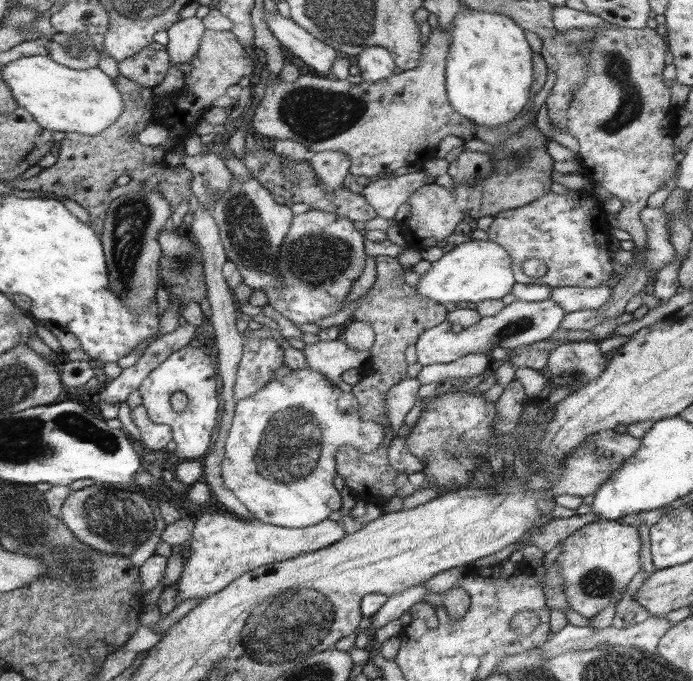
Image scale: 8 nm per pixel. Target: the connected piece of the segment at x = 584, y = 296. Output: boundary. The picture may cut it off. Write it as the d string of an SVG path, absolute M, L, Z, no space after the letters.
M607 284L601 286L561 286L553 288L551 300L555 300L567 314L571 312L593 312L603 308L605 302L613 298L613 288Z

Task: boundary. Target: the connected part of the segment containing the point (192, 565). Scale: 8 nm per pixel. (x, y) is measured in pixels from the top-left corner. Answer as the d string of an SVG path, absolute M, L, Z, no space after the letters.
M195 514L195 528L189 540L189 556L183 562L183 570L179 580L175 582L177 604L185 600L203 600L225 586L229 586L235 578L249 574L251 570L271 564L271 562L283 562L313 550L321 550L329 544L335 544L345 536L343 526L335 520L321 520L307 528L283 528L265 524L259 520L237 520L233 516L225 514Z

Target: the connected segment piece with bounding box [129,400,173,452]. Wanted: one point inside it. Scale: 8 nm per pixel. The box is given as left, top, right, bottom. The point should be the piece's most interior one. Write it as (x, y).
(155, 436)

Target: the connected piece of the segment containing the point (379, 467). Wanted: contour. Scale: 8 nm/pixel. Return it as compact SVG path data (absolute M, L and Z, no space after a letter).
M375 256L375 284L371 286L369 294L363 296L357 302L355 314L353 314L353 322L363 322L371 328L373 332L373 346L369 350L369 358L365 360L365 366L361 368L361 380L357 384L353 384L349 388L349 392L355 396L357 400L357 410L359 410L359 418L365 422L375 422L377 426L383 426L383 442L379 444L379 448L371 454L361 454L359 450L355 450L353 446L345 446L339 450L335 462L337 462L337 474L345 480L345 486L353 488L357 492L359 500L375 500L379 504L383 504L385 496L393 496L395 488L391 486L391 480L395 478L395 470L389 466L389 444L393 440L391 434L391 424L387 420L387 410L385 410L385 394L391 386L395 384L405 384L407 376L405 376L405 358L403 352L407 346L419 342L421 334L425 334L427 330L433 330L437 324L445 322L449 316L449 308L445 308L443 304L435 304L431 300L421 300L417 298L417 290L403 284L403 268L399 266L399 262L395 258L389 256Z

